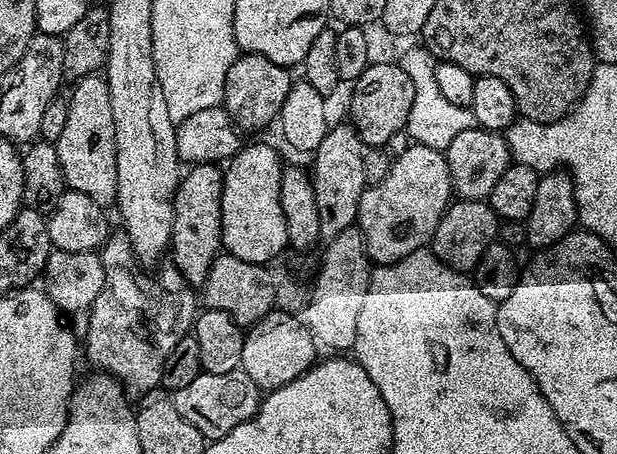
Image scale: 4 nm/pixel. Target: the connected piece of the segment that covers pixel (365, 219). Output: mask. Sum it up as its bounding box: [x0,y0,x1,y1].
[357,143,452,264]

